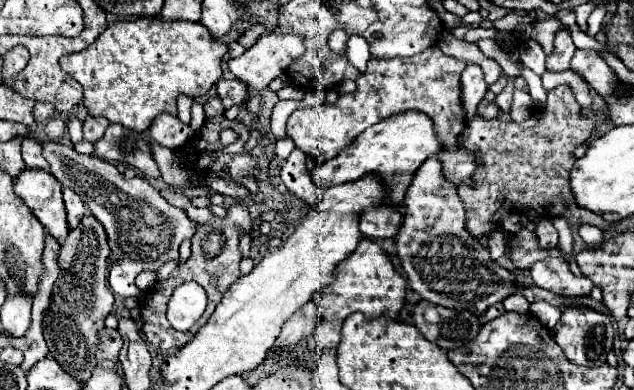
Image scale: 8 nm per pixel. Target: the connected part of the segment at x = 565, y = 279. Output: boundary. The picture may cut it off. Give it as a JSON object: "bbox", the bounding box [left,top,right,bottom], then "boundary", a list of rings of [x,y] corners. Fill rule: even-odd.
{"bbox":[530,256,594,296],"boundary":[[[548,256],[536,262],[530,274],[534,284],[564,296],[589,295],[594,286],[588,277],[577,278],[572,274],[564,256]]]}

